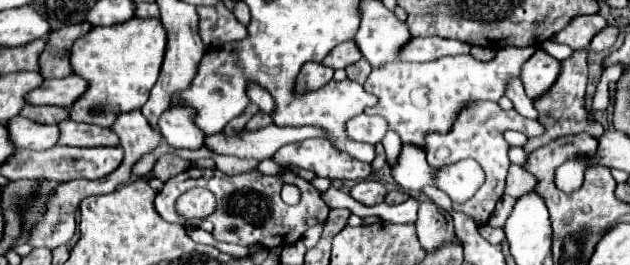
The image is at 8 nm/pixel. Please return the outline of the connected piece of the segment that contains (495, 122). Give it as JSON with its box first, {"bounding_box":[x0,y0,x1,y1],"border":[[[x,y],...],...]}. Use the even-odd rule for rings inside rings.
{"bounding_box":[425,101,543,227],"border":[[[481,101],[481,103],[461,111],[459,119],[455,121],[453,129],[447,135],[427,135],[425,137],[425,141],[427,141],[427,155],[429,155],[429,161],[431,161],[433,169],[441,169],[441,165],[451,165],[451,163],[457,163],[461,159],[467,159],[467,157],[475,159],[483,167],[483,171],[487,175],[485,187],[481,187],[467,201],[467,209],[459,209],[461,213],[469,215],[477,223],[477,227],[481,227],[481,225],[485,225],[489,221],[489,217],[493,215],[497,199],[503,195],[505,175],[507,175],[507,169],[509,169],[509,157],[507,157],[509,145],[503,139],[503,131],[505,129],[521,131],[527,137],[535,137],[535,135],[543,133],[543,127],[537,121],[525,119],[517,111],[503,111],[497,103]]]}

